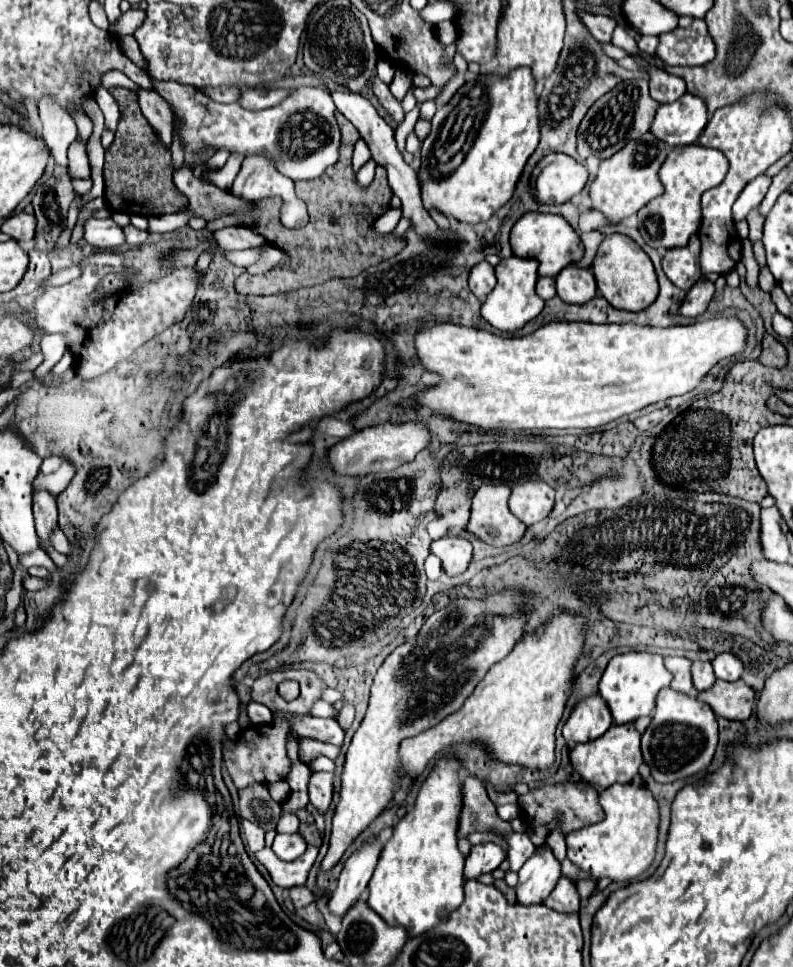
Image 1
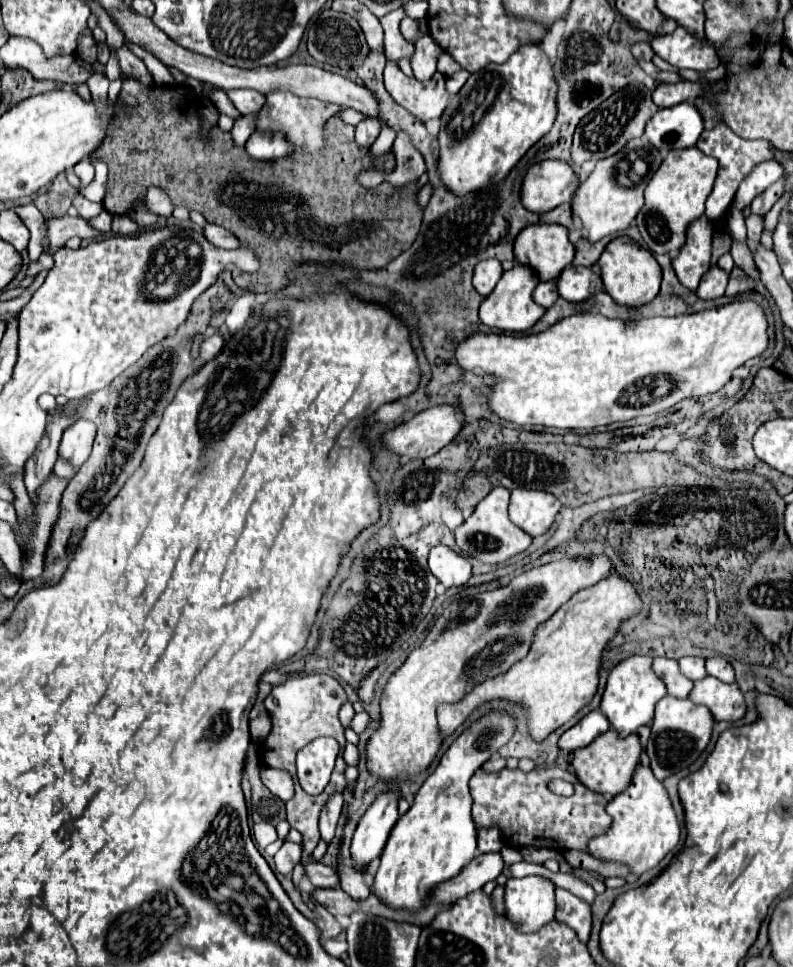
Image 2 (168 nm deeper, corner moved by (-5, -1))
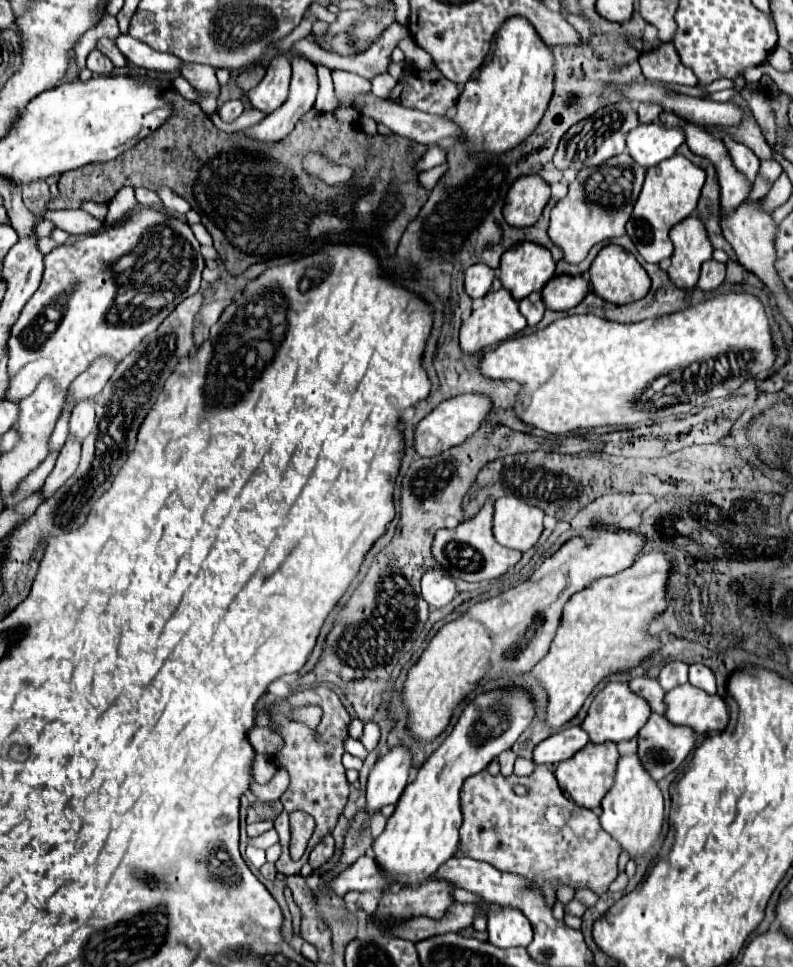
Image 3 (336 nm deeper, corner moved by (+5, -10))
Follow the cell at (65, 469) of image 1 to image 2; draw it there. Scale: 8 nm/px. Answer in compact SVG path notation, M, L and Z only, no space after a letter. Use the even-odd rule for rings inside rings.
M76 421L64 431L62 443L60 443L60 457L68 461L74 469L80 469L84 461L92 453L96 427L90 421Z

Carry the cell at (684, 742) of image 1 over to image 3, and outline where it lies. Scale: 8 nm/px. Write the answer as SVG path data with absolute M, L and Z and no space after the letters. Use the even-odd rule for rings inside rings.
M652 714L638 734L638 756L656 782L674 772L692 748L694 730L674 726L660 714Z

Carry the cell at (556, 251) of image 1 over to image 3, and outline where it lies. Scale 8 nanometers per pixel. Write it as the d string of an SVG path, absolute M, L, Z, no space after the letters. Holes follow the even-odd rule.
M522 242L502 254L500 282L520 302L528 294L542 290L554 276L554 260L550 250L540 244Z

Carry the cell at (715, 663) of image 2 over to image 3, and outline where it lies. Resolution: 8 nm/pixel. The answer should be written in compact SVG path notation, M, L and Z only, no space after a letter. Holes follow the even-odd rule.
M692 664L688 670L688 682L696 688L704 690L706 694L716 694L716 680L708 666L704 664Z

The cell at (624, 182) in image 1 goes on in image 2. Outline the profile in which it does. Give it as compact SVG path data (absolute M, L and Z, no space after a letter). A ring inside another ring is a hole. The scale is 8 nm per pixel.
M644 137L628 141L620 153L600 159L592 175L582 183L572 201L572 213L582 219L588 239L594 243L616 231L624 231L644 207L644 189L662 163L662 155Z

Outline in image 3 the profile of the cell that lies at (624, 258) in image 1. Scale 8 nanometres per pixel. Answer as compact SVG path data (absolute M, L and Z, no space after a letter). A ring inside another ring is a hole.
M616 244L604 246L598 252L598 256L594 258L588 272L590 272L590 280L592 280L592 290L600 298L604 298L606 302L612 302L612 304L636 302L636 300L644 298L650 290L650 278L646 274L646 270L640 266L640 262L634 258L634 254L630 254L628 250L624 250L622 246L616 246Z

